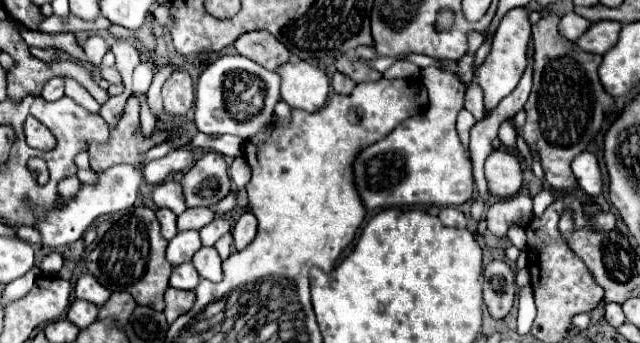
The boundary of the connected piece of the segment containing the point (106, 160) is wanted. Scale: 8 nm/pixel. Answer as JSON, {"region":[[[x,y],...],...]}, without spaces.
{"region":[[[129,96],[125,108],[123,108],[123,114],[117,122],[115,128],[109,130],[109,140],[105,144],[97,144],[97,142],[91,142],[89,144],[89,162],[91,162],[91,170],[93,172],[103,172],[107,170],[109,166],[115,166],[115,164],[131,164],[131,166],[139,166],[145,158],[145,152],[151,150],[153,146],[159,146],[163,144],[165,140],[169,140],[171,136],[177,136],[177,132],[169,132],[169,130],[153,130],[151,136],[145,136],[141,132],[141,124],[139,124],[139,100],[135,96]]]}

